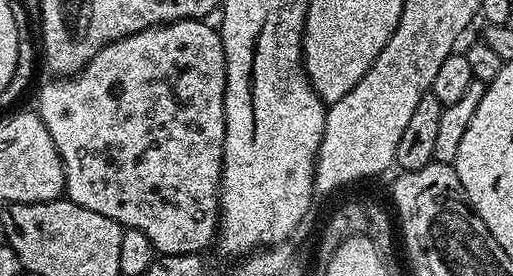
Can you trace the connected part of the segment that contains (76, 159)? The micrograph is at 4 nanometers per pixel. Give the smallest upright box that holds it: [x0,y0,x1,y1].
[36,18,226,255]

